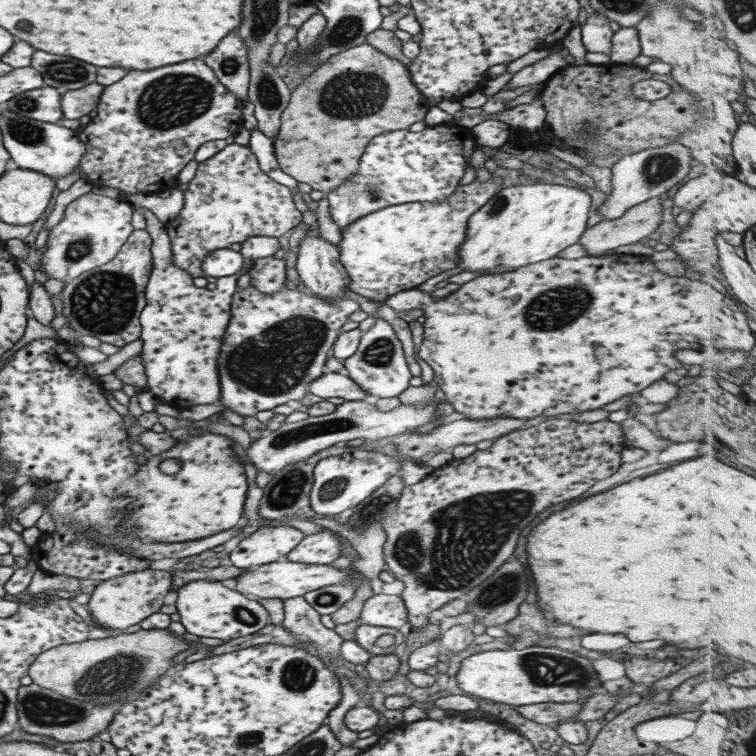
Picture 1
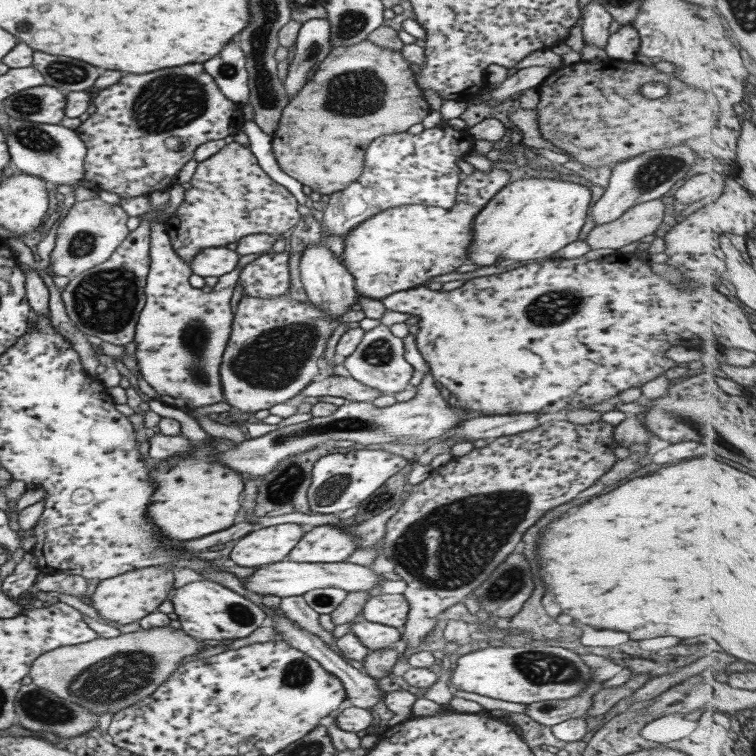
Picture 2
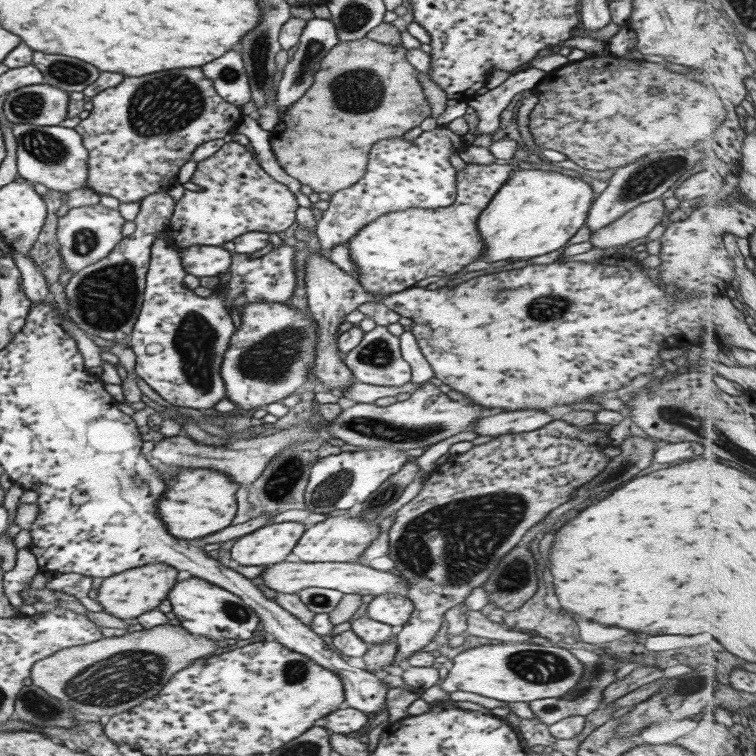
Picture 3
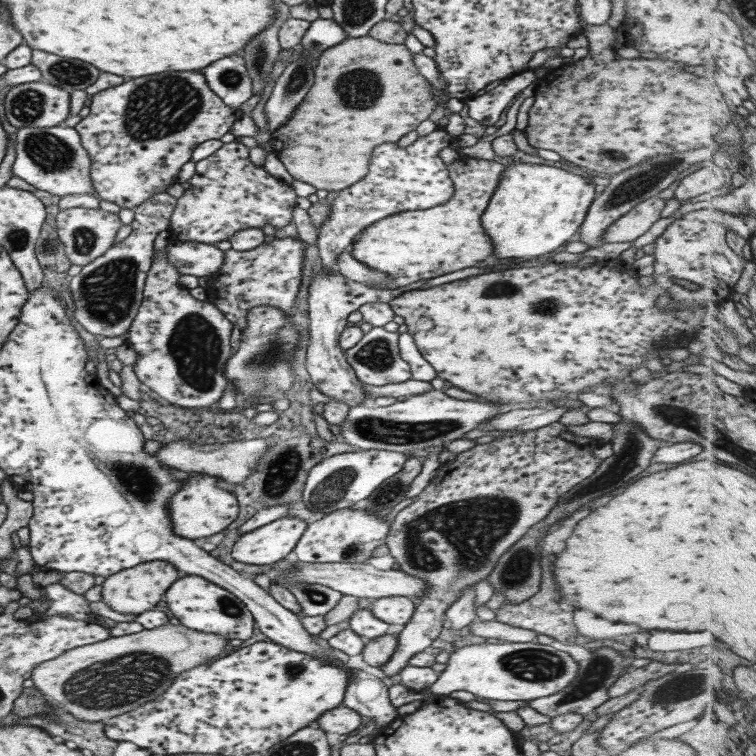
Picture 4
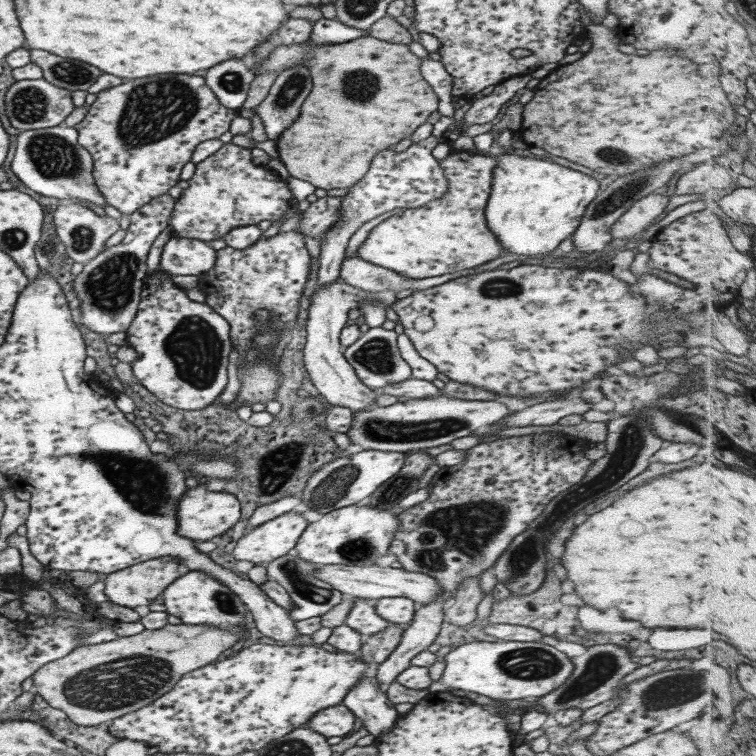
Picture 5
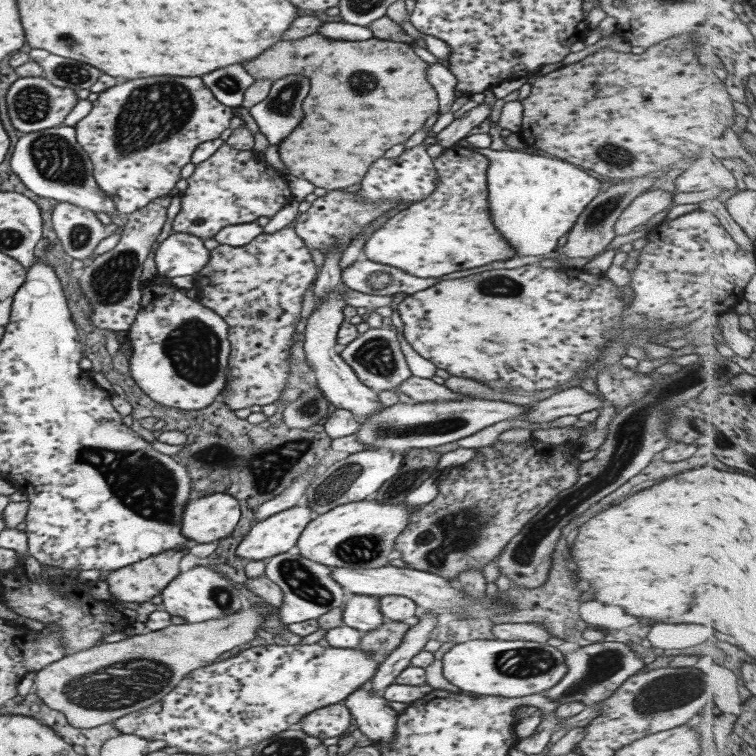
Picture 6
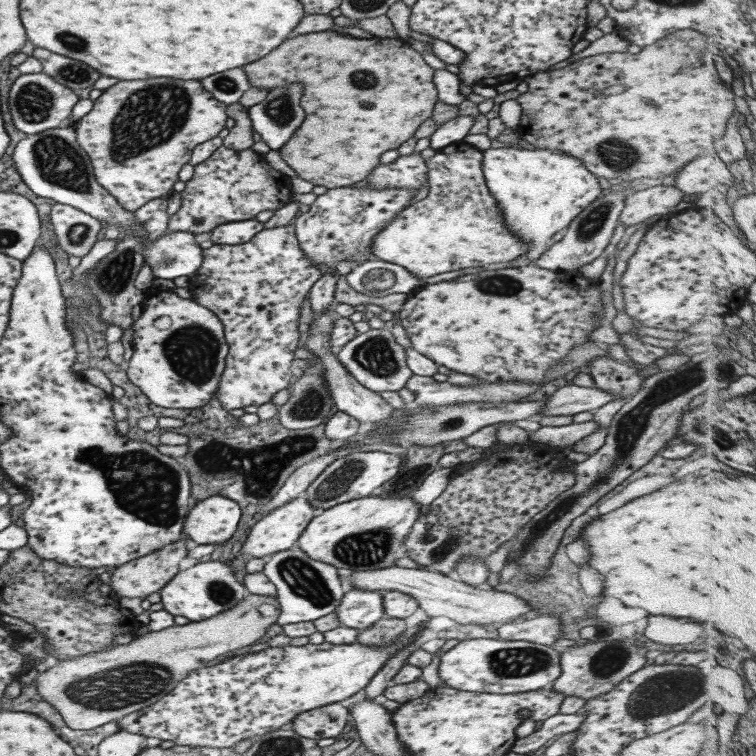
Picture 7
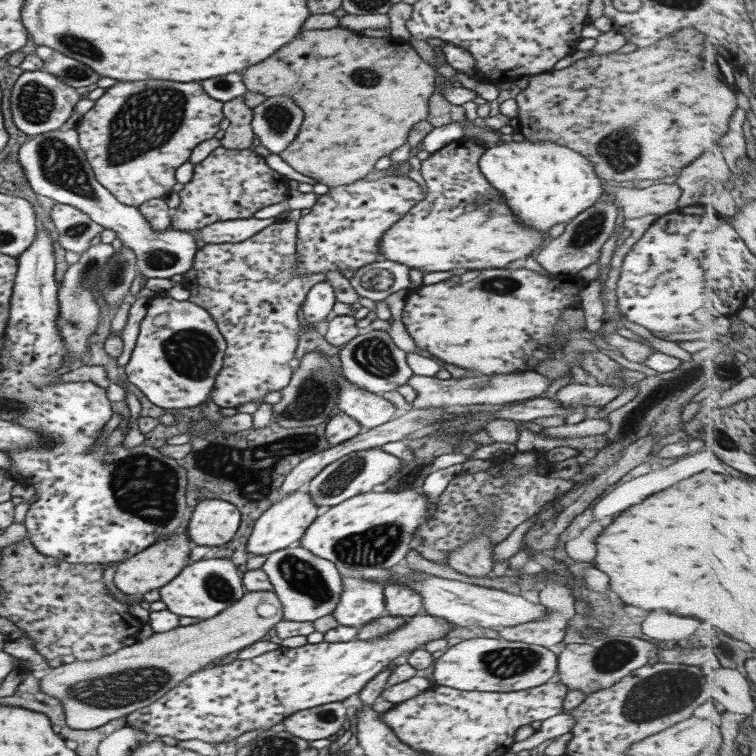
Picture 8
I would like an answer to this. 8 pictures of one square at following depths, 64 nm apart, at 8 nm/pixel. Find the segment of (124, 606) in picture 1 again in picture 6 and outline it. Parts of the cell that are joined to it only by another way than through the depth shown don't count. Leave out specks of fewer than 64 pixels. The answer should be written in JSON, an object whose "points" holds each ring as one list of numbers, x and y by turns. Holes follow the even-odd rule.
{"points":[[169,549,132,565,106,572,104,582,107,583,111,599,117,603,147,602,180,573,177,564,183,555,183,551]]}

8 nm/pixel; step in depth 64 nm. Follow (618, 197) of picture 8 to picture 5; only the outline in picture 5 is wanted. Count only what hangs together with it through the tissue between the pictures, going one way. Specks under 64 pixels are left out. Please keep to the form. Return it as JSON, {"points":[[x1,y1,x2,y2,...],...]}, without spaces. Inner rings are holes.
{"points":[[653,192,631,204,611,225,609,234,612,239,629,238,651,225,655,216,663,212,668,197,665,192]]}

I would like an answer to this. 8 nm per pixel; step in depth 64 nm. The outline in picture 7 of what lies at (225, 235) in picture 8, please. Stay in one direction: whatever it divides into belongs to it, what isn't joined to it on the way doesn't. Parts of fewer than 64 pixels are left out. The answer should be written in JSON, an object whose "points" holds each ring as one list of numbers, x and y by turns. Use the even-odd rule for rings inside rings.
{"points":[[254,218,226,222,209,231,209,240,212,244,236,245,251,240,261,229,263,229,263,223]]}

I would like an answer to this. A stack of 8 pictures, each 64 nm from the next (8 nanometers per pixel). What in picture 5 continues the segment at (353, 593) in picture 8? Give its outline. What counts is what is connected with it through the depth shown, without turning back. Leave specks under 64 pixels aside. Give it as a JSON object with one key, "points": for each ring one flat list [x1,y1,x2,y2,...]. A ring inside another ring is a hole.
{"points":[[355,599,351,610,345,616,344,624,358,632,363,637,383,630,389,622,375,614,374,605,370,599]]}

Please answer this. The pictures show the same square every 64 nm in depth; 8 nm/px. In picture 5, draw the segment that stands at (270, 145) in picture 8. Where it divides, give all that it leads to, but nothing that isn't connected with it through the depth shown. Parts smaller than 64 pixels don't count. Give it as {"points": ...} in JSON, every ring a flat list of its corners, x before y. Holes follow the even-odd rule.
{"points":[[291,66,275,77,265,99,253,109,269,140,275,141,295,122,311,87,312,78,304,66]]}

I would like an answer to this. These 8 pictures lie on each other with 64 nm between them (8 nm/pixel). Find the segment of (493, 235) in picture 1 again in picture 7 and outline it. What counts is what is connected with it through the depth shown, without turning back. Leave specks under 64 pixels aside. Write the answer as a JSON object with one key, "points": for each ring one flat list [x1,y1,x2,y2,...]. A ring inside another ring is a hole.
{"points":[[525,145,488,147,481,152,480,167,485,184,496,200,507,228,529,244,527,254,533,254,535,258,551,246,551,236,555,232,567,227,581,210,603,194,597,177,573,155]]}

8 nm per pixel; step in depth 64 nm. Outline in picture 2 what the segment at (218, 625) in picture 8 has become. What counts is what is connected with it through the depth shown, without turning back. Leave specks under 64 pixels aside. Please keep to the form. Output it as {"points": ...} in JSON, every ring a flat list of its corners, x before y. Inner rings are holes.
{"points":[[169,625,138,629,135,632,121,633,112,638,97,637,89,642,59,646,38,656,28,667,28,676,37,688,51,692,64,701,89,708,91,712,105,714,117,712,126,706,131,706,149,696,174,670,181,664,181,658,195,656,201,652,205,644,181,629,173,629]]}

